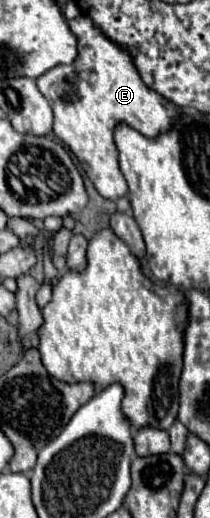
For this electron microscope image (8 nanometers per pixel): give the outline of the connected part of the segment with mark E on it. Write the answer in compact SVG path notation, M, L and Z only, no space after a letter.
M70 19L70 31L78 39L78 57L70 65L56 65L36 79L40 93L54 111L54 135L64 141L82 163L82 169L102 197L112 201L126 195L128 187L118 167L118 153L112 141L116 121L128 121L146 137L156 137L168 129L176 105L148 89L140 79L130 53L112 43L90 19Z

